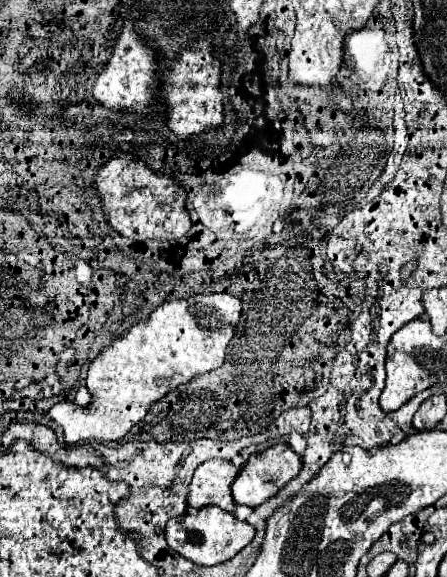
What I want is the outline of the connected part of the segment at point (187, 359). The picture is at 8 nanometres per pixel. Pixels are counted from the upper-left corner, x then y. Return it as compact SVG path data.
M191 294L187 298L175 298L157 306L147 320L137 322L121 336L115 336L111 344L103 346L97 358L89 364L85 386L91 394L91 404L81 408L75 402L55 404L47 416L53 418L61 428L67 444L77 444L83 440L115 442L121 440L133 424L137 424L149 410L149 406L161 400L167 392L189 382L193 376L219 368L225 360L225 346L233 338L237 320L241 314L241 300L231 294Z

